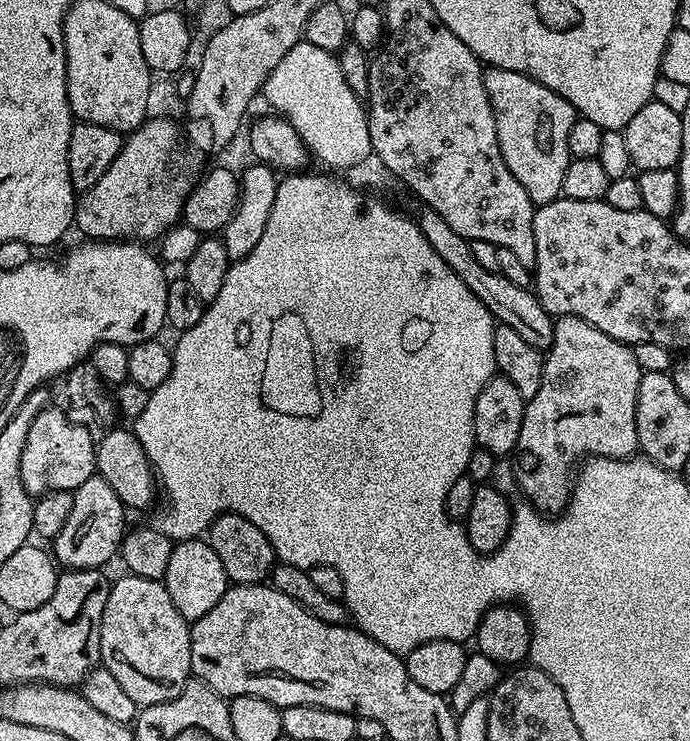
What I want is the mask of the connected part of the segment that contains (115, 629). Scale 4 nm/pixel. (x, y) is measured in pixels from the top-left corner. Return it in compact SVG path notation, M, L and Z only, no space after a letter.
M124 574L108 589L106 610L100 623L100 664L134 698L138 706L178 698L192 676L189 621L178 614L166 586L158 580Z

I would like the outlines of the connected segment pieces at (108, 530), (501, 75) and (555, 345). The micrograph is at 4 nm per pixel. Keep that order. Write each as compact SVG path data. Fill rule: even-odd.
M99 474L86 478L82 486L74 489L72 497L74 507L70 510L70 518L66 518L66 526L62 526L62 530L54 541L55 563L68 570L74 568L103 569L104 563L120 551L120 541L123 540L126 531L125 506L118 498L118 494L114 494L110 482L106 482L106 478L102 478Z
M489 67L484 73L484 85L494 114L498 146L510 174L522 182L522 190L526 190L533 205L557 199L568 169L570 126L578 119L576 109L542 82L514 70Z
M562 316L554 326L554 342L546 349L544 377L538 394L524 405L522 430L518 434L514 480L524 491L523 499L538 512L559 514L568 507L572 494L574 469L585 458L609 456L615 460L631 457L638 448L636 407L641 370L629 345L602 334L590 322L573 316Z

